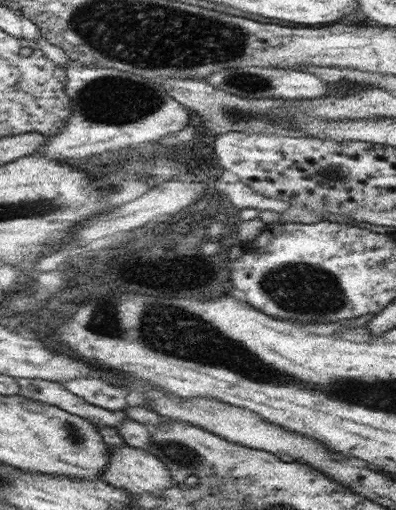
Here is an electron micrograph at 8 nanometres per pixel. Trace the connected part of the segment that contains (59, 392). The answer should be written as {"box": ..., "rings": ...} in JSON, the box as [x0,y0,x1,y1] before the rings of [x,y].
{"box":[17,378,127,429],"rings":[[[18,378],[17,383],[20,387],[19,394],[22,396],[50,403],[50,405],[62,408],[71,414],[79,415],[79,417],[83,417],[90,422],[98,423],[98,425],[108,425],[117,429],[118,425],[127,419],[125,410],[108,411],[91,405],[82,397],[71,393],[60,382],[47,379]]]}

